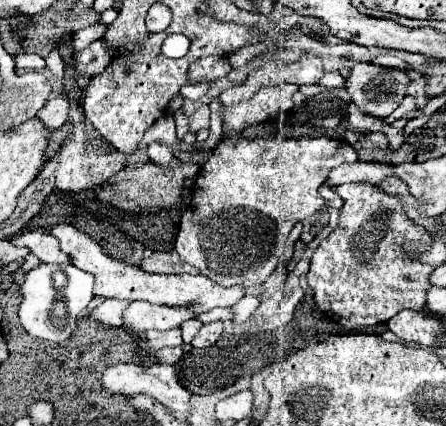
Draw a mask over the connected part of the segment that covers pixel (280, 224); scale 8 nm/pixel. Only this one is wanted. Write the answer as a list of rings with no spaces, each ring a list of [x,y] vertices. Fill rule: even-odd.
[[[290,83],[268,85],[250,101],[222,107],[224,125],[228,125],[232,133],[222,139],[200,169],[196,185],[192,187],[192,201],[182,215],[176,237],[176,251],[182,261],[196,265],[204,277],[222,287],[240,285],[247,291],[246,295],[256,295],[260,299],[250,320],[256,319],[262,333],[278,331],[289,323],[305,295],[304,291],[302,296],[288,295],[284,291],[285,279],[278,279],[274,273],[282,257],[284,239],[296,223],[328,209],[328,203],[320,197],[318,189],[326,183],[330,169],[340,163],[358,161],[354,147],[342,139],[320,136],[291,138],[290,141],[250,141],[234,133],[242,125],[256,125],[290,111],[294,93],[296,85]]]

